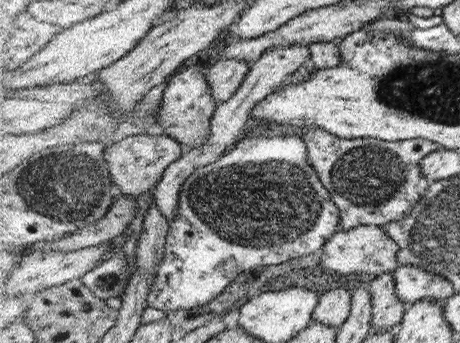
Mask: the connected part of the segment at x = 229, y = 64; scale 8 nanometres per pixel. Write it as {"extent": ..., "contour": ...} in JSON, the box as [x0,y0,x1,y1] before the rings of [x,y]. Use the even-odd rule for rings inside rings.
{"extent":[208,59,250,104],"contour":[[[221,59],[210,66],[208,78],[219,104],[231,100],[243,86],[250,64],[241,59]]]}

